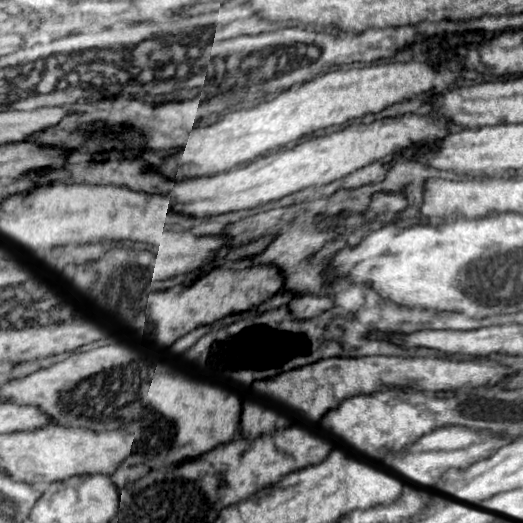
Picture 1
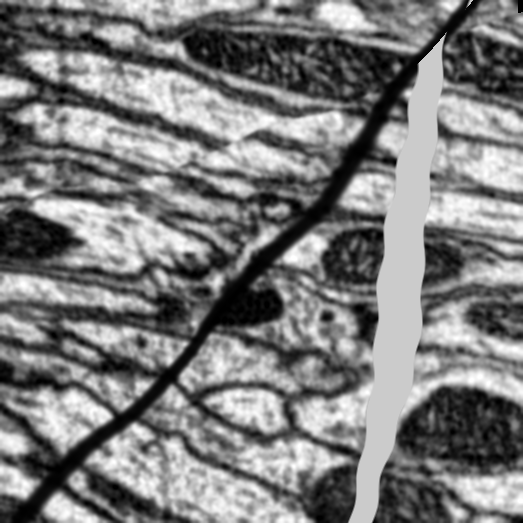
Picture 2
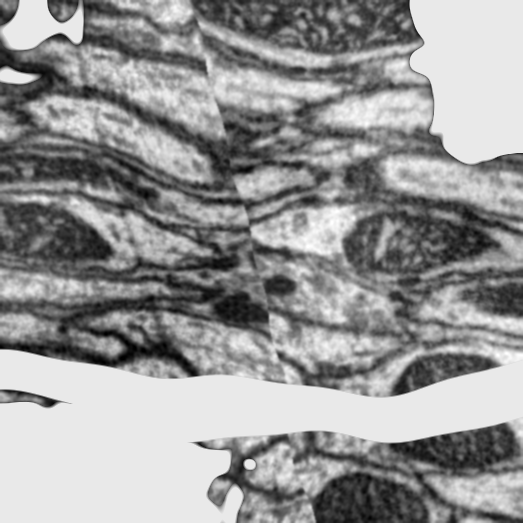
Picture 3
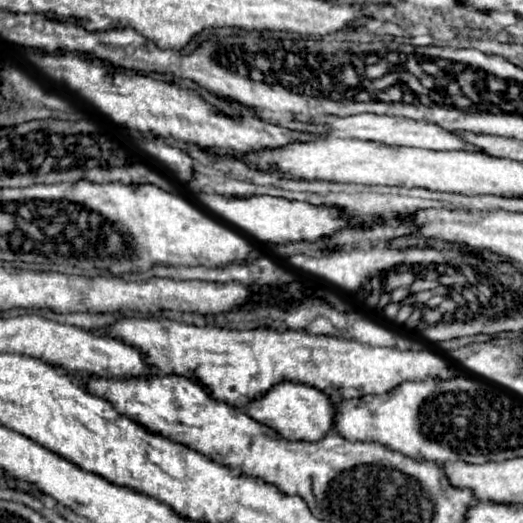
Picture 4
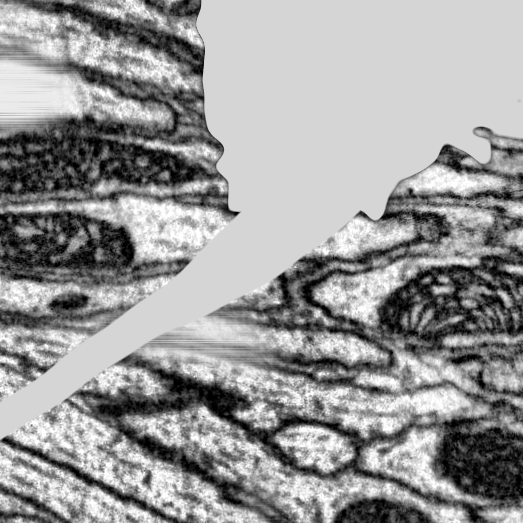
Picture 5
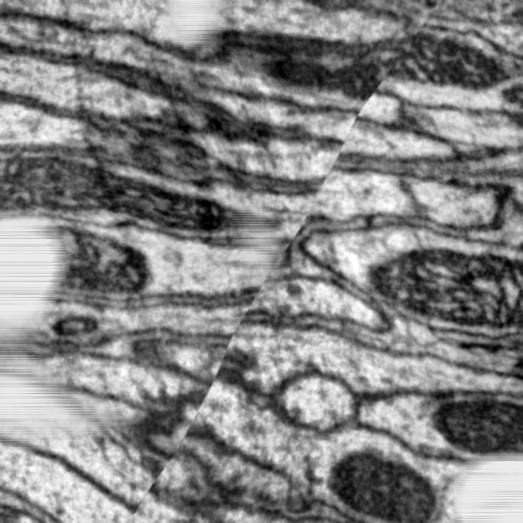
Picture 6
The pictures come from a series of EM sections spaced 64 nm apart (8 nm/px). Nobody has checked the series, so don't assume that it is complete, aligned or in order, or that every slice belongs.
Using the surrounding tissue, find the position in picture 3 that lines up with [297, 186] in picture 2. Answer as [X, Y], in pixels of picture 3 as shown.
[275, 158]

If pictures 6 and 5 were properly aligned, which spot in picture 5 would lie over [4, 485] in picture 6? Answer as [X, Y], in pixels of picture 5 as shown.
[15, 491]

